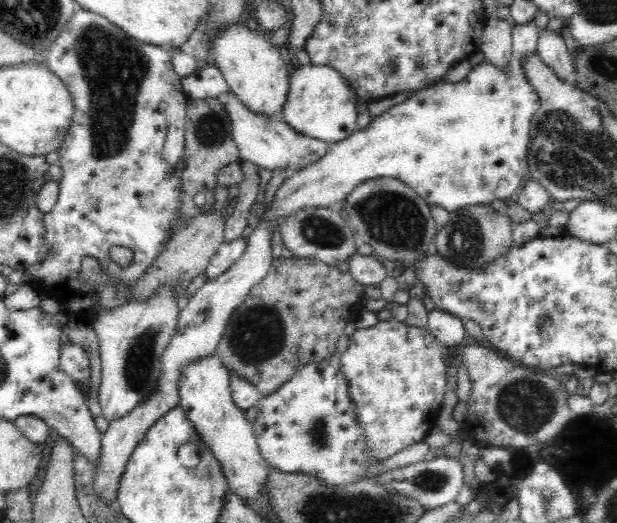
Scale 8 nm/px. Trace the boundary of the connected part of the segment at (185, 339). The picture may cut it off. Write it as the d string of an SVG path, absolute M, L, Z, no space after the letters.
M530 20L527 24L513 24L513 57L507 71L496 69L484 60L474 61L468 76L456 84L438 84L434 88L416 91L412 98L402 104L394 105L380 116L373 118L365 129L356 129L348 138L331 143L328 152L320 160L312 162L294 173L289 173L284 182L274 192L266 206L258 224L245 233L246 248L242 256L224 274L211 281L206 281L189 299L186 307L179 312L176 320L176 330L168 342L160 358L160 376L153 392L128 414L109 422L109 427L102 435L102 456L98 462L98 472L94 477L94 490L100 499L110 504L117 499L118 485L124 473L126 462L136 449L138 442L144 438L150 426L166 411L179 405L179 376L186 365L210 355L216 355L217 346L224 334L226 325L236 310L248 296L250 289L260 282L270 270L273 263L271 241L276 232L280 232L279 222L284 217L295 215L304 207L333 208L339 200L343 200L362 182L377 178L395 178L410 187L420 198L430 205L436 204L449 213L472 205L489 205L494 200L510 199L510 196L520 188L522 178L527 172L528 132L531 118L540 108L538 96L532 86L526 81L522 71L522 60L536 51L539 39L539 29L536 22Z

